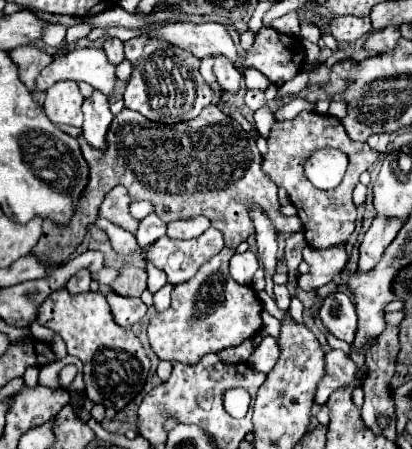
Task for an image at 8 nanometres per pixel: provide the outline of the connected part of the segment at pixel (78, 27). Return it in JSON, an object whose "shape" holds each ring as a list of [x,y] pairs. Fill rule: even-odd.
{"shape":[[[83,23],[76,24],[75,26],[69,27],[67,29],[65,40],[68,43],[75,42],[83,37],[86,37],[91,30],[92,27],[87,24]]]}

